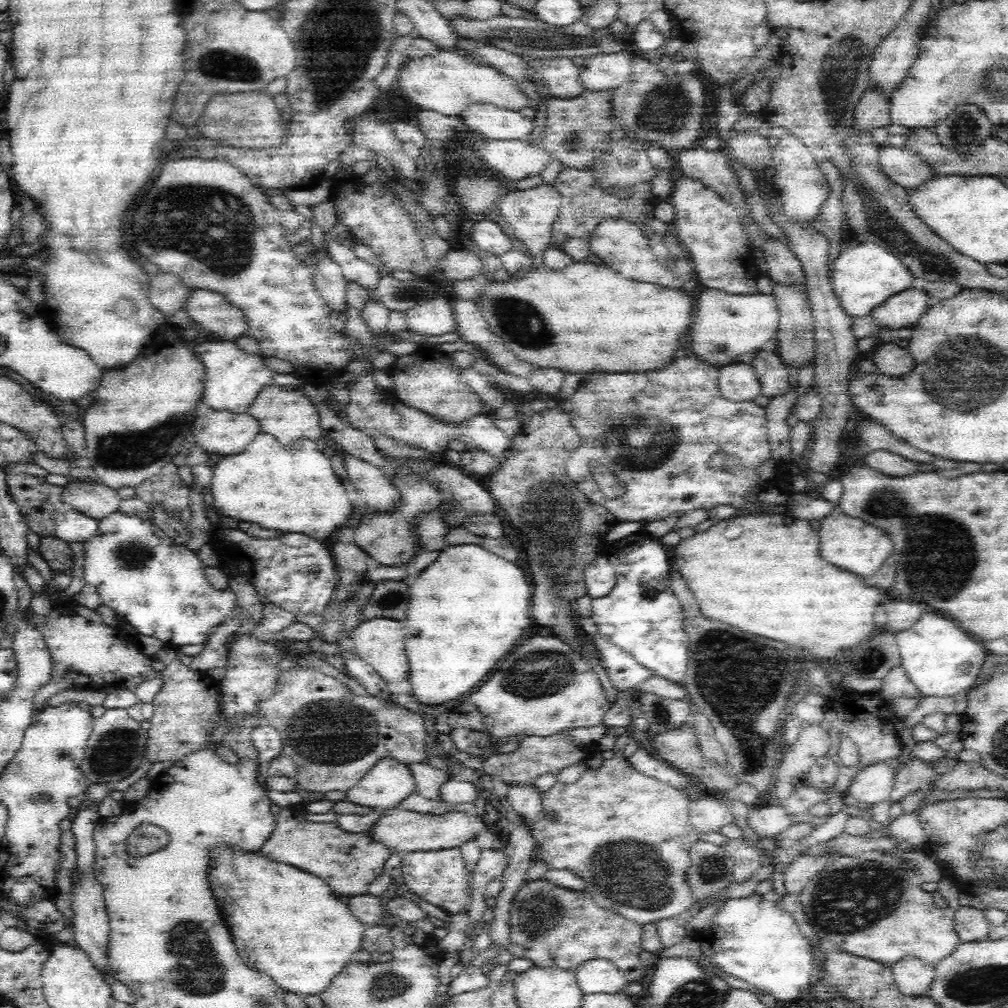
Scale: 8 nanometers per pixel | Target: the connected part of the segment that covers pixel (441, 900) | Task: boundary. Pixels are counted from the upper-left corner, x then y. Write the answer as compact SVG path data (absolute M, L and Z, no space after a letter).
M458 847L435 851L401 854L402 878L409 890L422 900L443 908L450 915L469 910L472 898L473 874L466 869L464 855Z

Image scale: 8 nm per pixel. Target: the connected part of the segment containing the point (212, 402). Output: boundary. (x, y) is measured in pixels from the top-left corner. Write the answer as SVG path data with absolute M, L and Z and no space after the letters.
M206 341L192 348L205 368L205 381L201 402L216 410L227 410L236 414L247 413L265 386L296 386L301 378L295 369L279 373L268 369L262 357L249 354L236 345L236 341Z

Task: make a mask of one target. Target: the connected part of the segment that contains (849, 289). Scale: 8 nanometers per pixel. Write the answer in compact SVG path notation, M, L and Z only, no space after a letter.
M852 242L850 246L845 246L840 251L831 265L832 268L829 269L831 285L841 306L851 317L870 314L887 298L910 289L914 278L892 251L878 246L875 242Z

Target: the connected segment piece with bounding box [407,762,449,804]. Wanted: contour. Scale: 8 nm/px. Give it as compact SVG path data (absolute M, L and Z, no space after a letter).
M426 762L410 763L407 766L412 771L417 793L426 800L436 800L444 804L439 792L440 787L449 779L446 771L432 767Z

